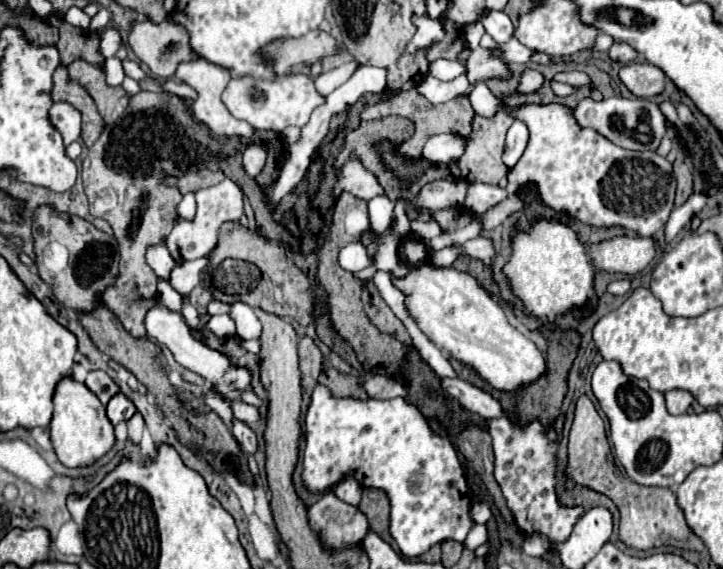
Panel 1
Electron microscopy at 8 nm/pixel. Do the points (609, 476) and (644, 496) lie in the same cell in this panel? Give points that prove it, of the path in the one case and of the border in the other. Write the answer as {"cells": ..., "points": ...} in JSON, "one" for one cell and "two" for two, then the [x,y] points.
{"cells":"one","points":[[627,485]]}

